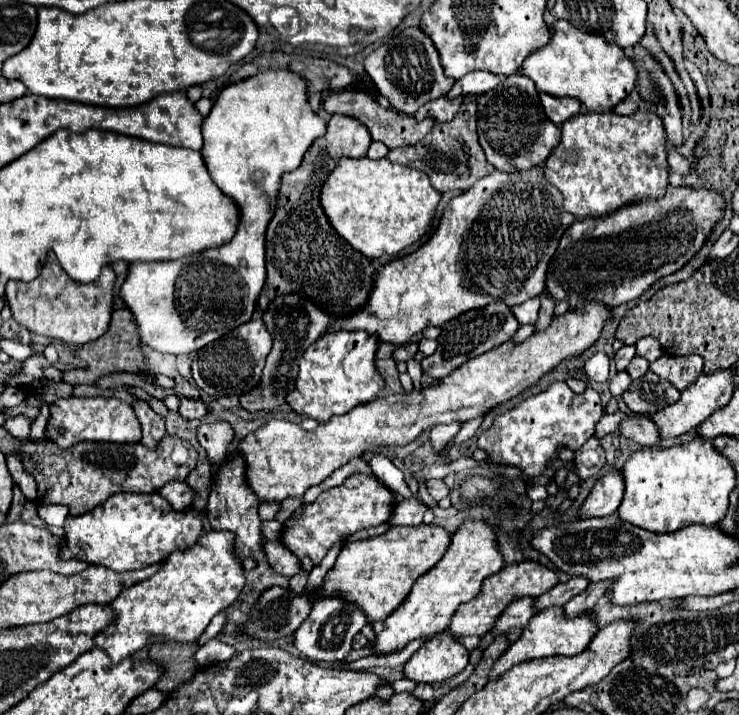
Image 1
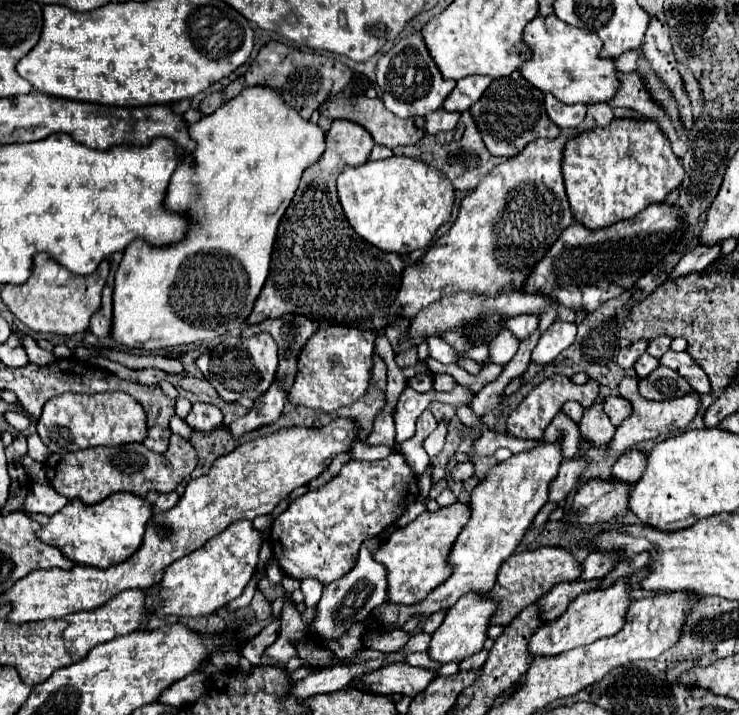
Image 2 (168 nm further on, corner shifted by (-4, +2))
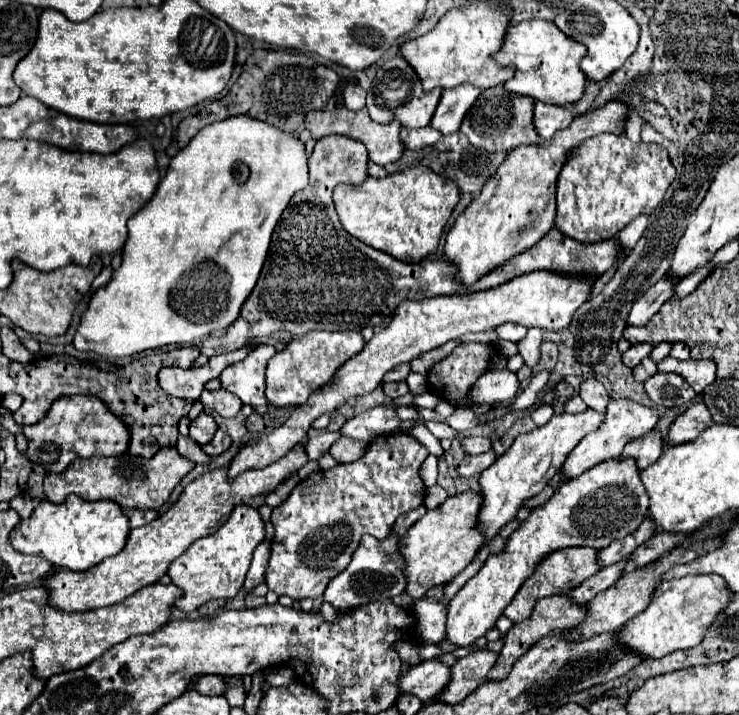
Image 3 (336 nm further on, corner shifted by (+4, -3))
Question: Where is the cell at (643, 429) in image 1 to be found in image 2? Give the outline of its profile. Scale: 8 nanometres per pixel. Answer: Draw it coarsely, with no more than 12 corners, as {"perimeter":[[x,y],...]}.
{"perimeter":[[610,396],[604,410],[614,426],[632,416],[632,404]]}

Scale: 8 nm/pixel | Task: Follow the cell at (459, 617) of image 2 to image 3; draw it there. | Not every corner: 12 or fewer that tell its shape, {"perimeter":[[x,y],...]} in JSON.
{"perimeter":[[632,457],[564,481],[448,603],[472,645],[554,551],[632,533],[648,495]]}

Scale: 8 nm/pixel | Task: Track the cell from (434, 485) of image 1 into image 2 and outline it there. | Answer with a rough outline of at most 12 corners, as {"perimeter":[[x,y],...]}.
{"perimeter":[[460,462],[450,470],[452,480],[464,482],[472,478],[474,464]]}

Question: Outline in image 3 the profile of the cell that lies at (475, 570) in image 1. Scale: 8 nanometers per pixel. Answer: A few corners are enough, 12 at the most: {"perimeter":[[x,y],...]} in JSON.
{"perimeter":[[604,413],[554,415],[480,475],[486,541],[538,495]]}

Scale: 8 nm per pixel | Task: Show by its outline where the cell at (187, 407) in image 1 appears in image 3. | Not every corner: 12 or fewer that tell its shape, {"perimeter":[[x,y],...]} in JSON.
{"perimeter":[[200,413],[190,423],[190,437],[204,445],[216,433],[216,421]]}

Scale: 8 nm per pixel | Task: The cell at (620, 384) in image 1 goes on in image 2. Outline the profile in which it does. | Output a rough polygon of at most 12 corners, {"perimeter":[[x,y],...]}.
{"perimeter":[[622,378],[620,394],[634,414],[610,442],[612,454],[642,440],[686,428],[700,394],[650,402],[636,378]]}

